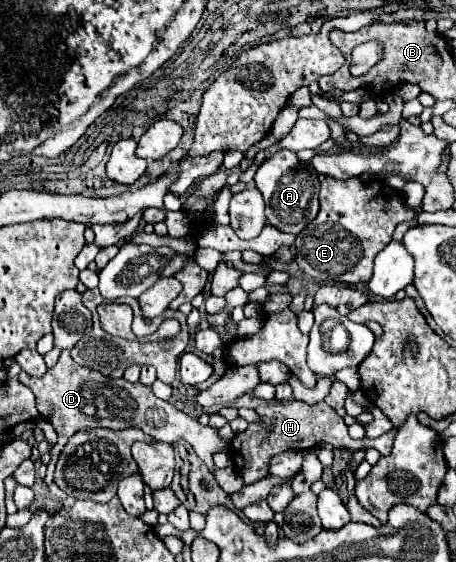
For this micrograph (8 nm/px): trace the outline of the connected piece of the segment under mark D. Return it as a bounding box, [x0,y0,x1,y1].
[19,350,229,484]

